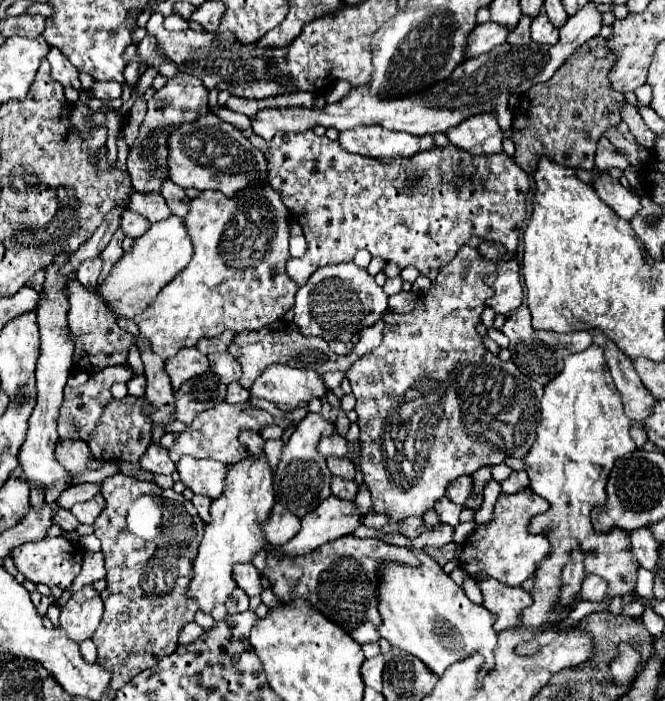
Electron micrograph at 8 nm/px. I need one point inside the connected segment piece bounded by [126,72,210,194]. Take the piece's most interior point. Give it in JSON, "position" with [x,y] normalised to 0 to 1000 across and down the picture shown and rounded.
{"position":[277,141]}

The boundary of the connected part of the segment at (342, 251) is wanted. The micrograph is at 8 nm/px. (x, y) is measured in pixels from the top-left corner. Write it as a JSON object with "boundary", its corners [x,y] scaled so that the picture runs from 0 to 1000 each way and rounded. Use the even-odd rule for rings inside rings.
{"boundary":[[[472,185],[457,188],[418,188],[403,205],[376,191],[385,211],[397,214],[406,245],[406,265],[421,274],[424,288],[436,300],[439,311],[454,322],[463,357],[454,368],[436,368],[430,377],[433,394],[439,394],[448,408],[454,408],[475,382],[493,377],[511,377],[532,368],[538,354],[550,354],[559,365],[571,365],[583,374],[595,374],[602,382],[626,379],[635,394],[653,399],[659,382],[674,377],[689,354],[701,348],[710,337],[737,340],[755,345],[764,359],[776,357],[779,331],[788,325],[791,311],[791,277],[797,268],[794,248],[776,234],[761,217],[707,223],[692,211],[647,211],[647,217],[629,217],[611,228],[583,228],[571,231],[541,220],[520,217],[505,200],[493,194],[475,194]],[[677,237],[677,260],[668,268],[656,265],[662,240]]]}

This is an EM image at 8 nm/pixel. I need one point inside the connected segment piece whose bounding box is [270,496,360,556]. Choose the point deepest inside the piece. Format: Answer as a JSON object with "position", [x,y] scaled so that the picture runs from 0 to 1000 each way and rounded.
{"position":[501,738]}

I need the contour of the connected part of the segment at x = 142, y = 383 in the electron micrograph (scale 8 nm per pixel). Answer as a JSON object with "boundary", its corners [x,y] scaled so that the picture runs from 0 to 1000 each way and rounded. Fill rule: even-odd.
{"boundary":[[[202,536],[192,545],[192,562],[198,562],[198,565],[217,565],[217,553],[220,553],[220,539],[217,536]]]}

